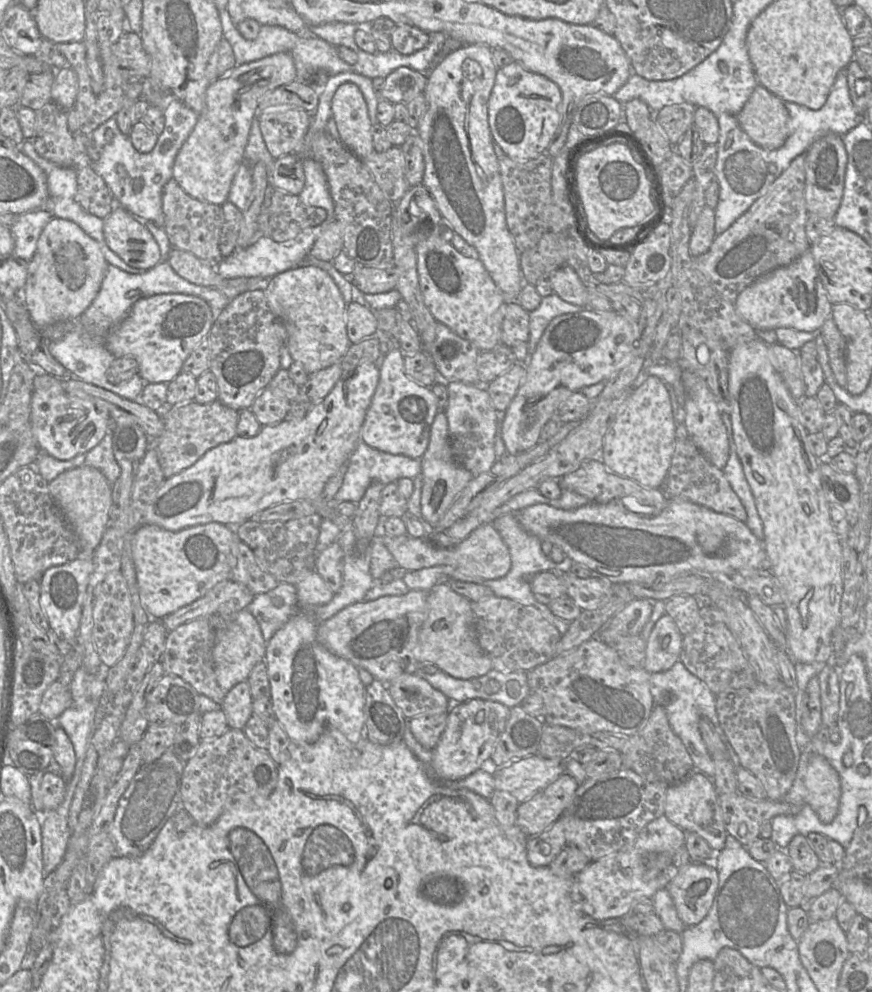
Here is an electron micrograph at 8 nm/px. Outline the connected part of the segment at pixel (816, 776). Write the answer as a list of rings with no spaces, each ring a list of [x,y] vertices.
[[[822,755],[811,758],[804,777],[806,804],[821,822],[833,821],[839,810],[841,783],[838,772]]]

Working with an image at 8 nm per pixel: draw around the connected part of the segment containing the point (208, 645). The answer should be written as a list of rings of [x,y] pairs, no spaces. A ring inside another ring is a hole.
[[[200,618],[183,624],[168,632],[160,662],[165,675],[181,678],[199,695],[204,695],[222,706],[226,694],[220,689],[214,671],[214,637],[214,629],[208,618]]]

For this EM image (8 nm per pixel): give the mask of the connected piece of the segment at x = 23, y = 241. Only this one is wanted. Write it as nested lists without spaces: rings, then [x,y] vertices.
[[[37,209],[19,215],[15,224],[10,227],[15,241],[11,256],[29,262],[35,254],[41,232],[53,218],[53,215],[45,209]]]

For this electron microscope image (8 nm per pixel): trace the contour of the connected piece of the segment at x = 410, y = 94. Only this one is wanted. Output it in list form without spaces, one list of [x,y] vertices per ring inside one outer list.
[[[399,67],[385,78],[384,87],[378,92],[379,97],[393,104],[406,103],[424,92],[427,77],[427,73]]]

